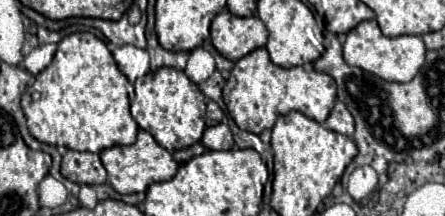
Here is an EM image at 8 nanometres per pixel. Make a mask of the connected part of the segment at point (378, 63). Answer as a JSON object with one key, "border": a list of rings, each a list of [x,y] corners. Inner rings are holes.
{"border":[[[376,20],[360,22],[356,28],[348,32],[344,42],[344,60],[350,66],[358,66],[388,82],[410,82],[424,64],[424,54],[426,54],[426,46],[420,36],[388,38],[380,32]]]}

